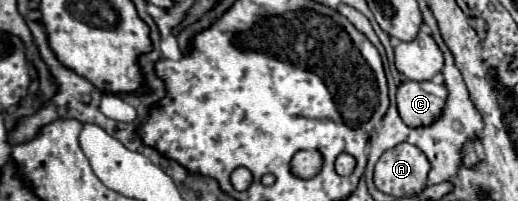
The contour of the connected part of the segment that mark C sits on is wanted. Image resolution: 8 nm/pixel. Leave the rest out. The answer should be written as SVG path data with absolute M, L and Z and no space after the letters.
M406 81L398 87L400 117L408 127L432 125L440 115L448 99L448 89L432 81Z

